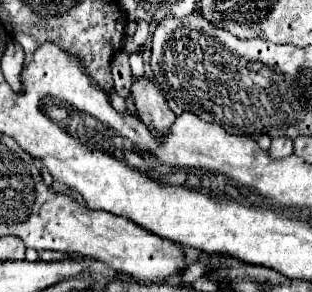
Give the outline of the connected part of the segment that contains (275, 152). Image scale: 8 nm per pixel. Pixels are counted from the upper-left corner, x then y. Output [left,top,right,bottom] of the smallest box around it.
[269,136,293,158]

